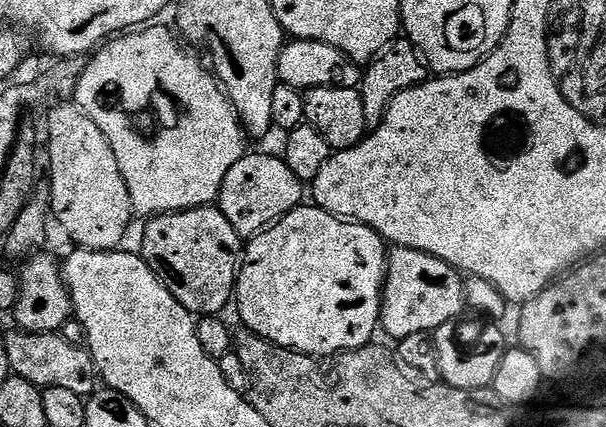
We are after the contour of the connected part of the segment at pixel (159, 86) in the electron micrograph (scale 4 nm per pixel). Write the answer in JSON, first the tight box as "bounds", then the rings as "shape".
{"bounds":[73,22,248,218],"shape":[[[155,22],[150,26],[143,26],[138,30],[131,30],[126,34],[119,34],[108,39],[88,59],[85,70],[75,87],[73,97],[74,103],[79,104],[81,110],[85,110],[85,114],[89,114],[89,118],[93,118],[93,122],[97,122],[97,126],[101,126],[105,138],[109,138],[109,142],[115,147],[117,166],[121,166],[121,174],[129,186],[131,207],[138,215],[140,212],[143,218],[158,216],[161,212],[183,212],[186,208],[205,208],[214,205],[219,199],[221,182],[225,182],[225,174],[229,174],[229,170],[233,170],[233,166],[237,166],[239,159],[248,151],[246,144],[248,141],[245,139],[243,124],[239,121],[239,116],[235,113],[231,101],[228,100],[226,91],[214,75],[208,71],[205,64],[205,69],[203,69],[203,64],[197,57],[187,56],[186,50],[188,51],[188,49],[174,35],[172,36],[159,25],[159,22]]]}

